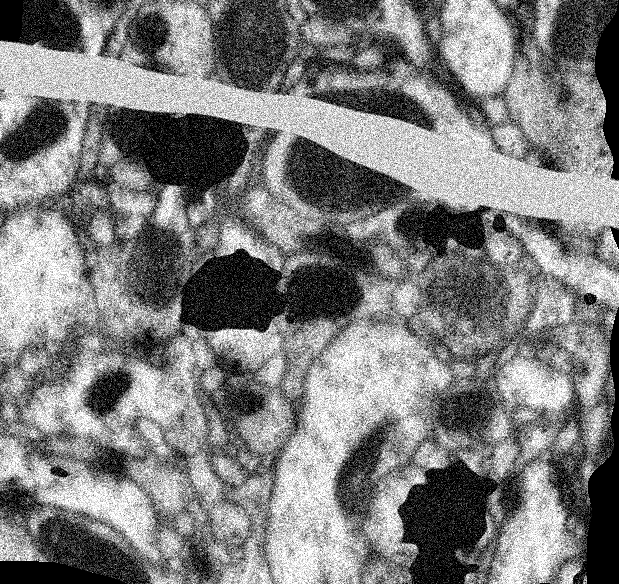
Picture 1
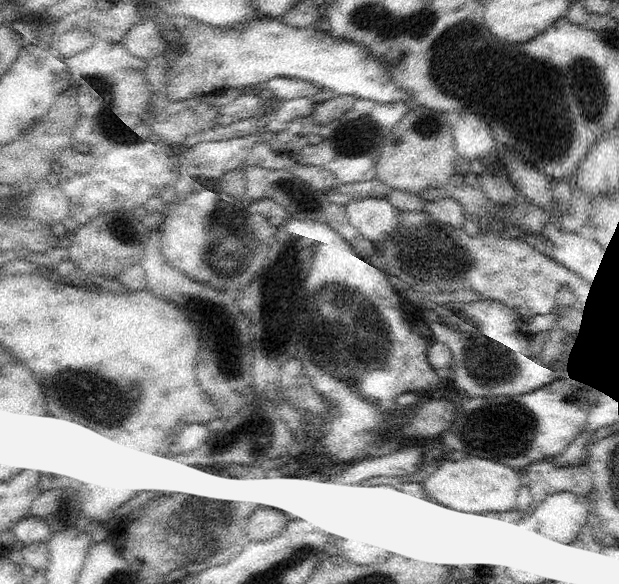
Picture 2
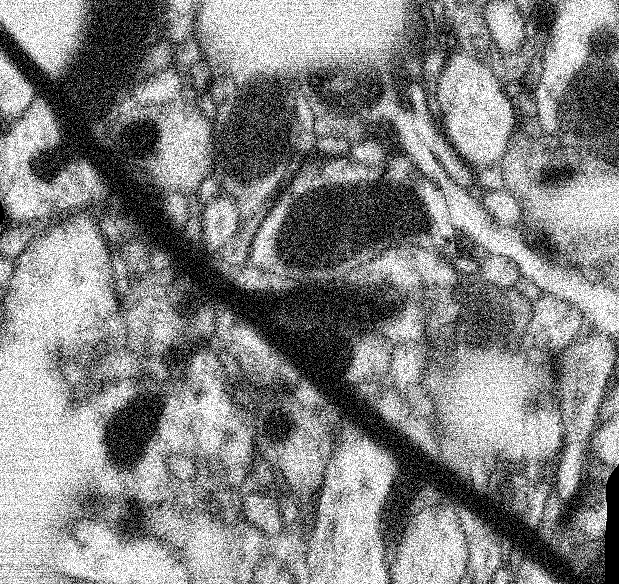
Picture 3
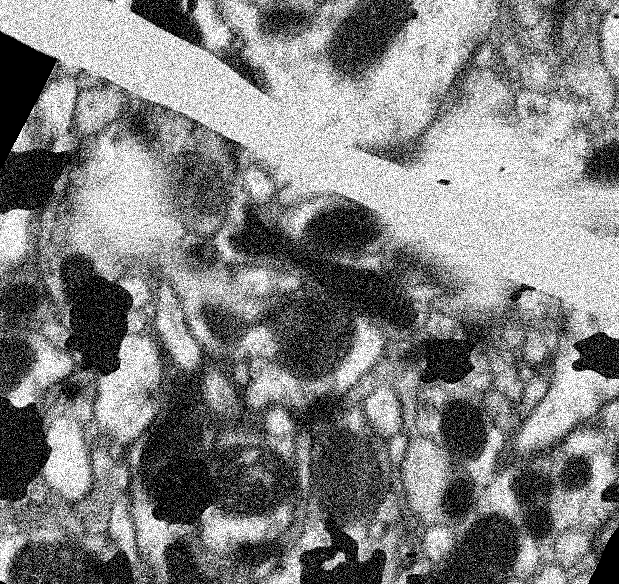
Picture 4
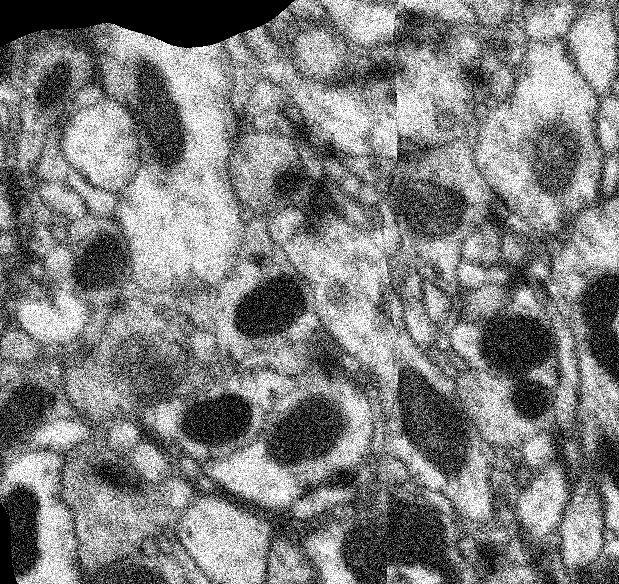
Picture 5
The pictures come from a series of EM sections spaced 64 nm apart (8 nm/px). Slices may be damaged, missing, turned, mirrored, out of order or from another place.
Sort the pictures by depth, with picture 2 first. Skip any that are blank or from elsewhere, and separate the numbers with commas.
2, 4, 3, 1, 5

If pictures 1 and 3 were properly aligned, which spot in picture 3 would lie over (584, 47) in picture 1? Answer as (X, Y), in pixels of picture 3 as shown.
(583, 132)

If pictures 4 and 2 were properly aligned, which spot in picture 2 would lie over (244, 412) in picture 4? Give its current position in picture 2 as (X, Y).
(444, 387)

